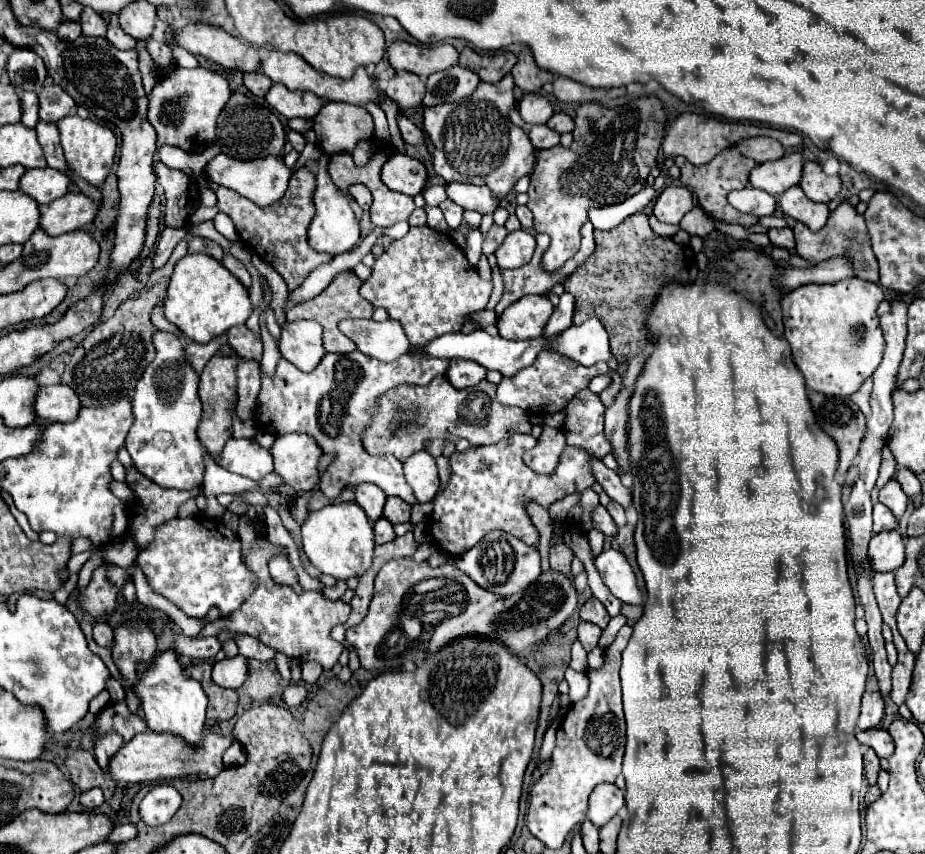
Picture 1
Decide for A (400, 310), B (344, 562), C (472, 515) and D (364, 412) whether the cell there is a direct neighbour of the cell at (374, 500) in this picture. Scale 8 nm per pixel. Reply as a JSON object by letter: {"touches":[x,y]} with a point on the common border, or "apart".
{"A":"apart","B":{"touches":[364,512]},"C":"apart","D":{"touches":[374,484]}}

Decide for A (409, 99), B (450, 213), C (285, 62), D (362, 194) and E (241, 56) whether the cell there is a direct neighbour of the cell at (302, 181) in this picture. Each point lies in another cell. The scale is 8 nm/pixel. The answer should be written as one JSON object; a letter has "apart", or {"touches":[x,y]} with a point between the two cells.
{"A":"apart","B":"apart","C":"apart","D":"apart","E":"apart"}

